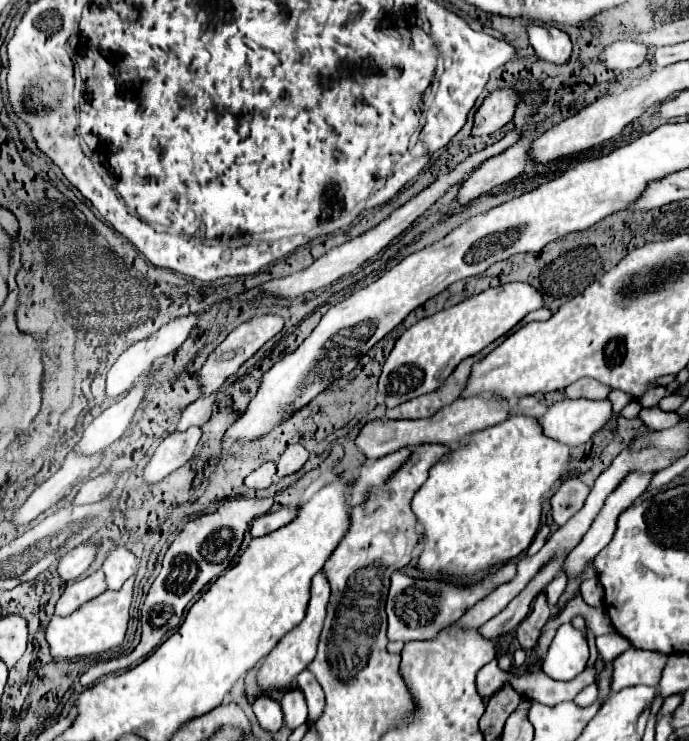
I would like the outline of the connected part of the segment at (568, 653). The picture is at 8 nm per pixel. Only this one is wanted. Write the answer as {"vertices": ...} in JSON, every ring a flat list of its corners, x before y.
{"vertices":[[570,622,562,624,548,648,542,670,554,680,572,680,586,668,586,662,588,642,584,632,574,628]]}

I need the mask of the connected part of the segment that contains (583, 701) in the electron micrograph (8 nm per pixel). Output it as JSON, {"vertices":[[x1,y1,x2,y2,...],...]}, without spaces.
{"vertices":[[586,686,586,688,574,698,574,702,576,702,578,706,590,706,590,704,596,700,596,696,598,696,598,688,596,688,596,686]]}

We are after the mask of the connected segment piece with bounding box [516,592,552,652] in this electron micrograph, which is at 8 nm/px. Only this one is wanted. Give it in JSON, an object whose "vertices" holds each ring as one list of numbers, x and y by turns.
{"vertices":[[540,592,540,594,536,596,536,600,534,600,532,612,530,612,528,618,525,618,524,622,516,628,516,638,518,638,518,642,520,642,520,646,522,646,524,652,530,652,530,650,536,646,540,638,540,632,542,632,546,620,548,620,550,612,552,612,552,610,550,610,550,606,548,606,548,600,546,600,544,592]]}

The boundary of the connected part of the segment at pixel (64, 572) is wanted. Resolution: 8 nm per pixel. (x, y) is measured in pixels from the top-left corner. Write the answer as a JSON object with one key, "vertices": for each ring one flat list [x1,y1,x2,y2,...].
{"vertices":[[76,546,74,550,70,550,58,564,58,576,64,582,72,582,78,580,90,566,90,562,96,556,96,546]]}

